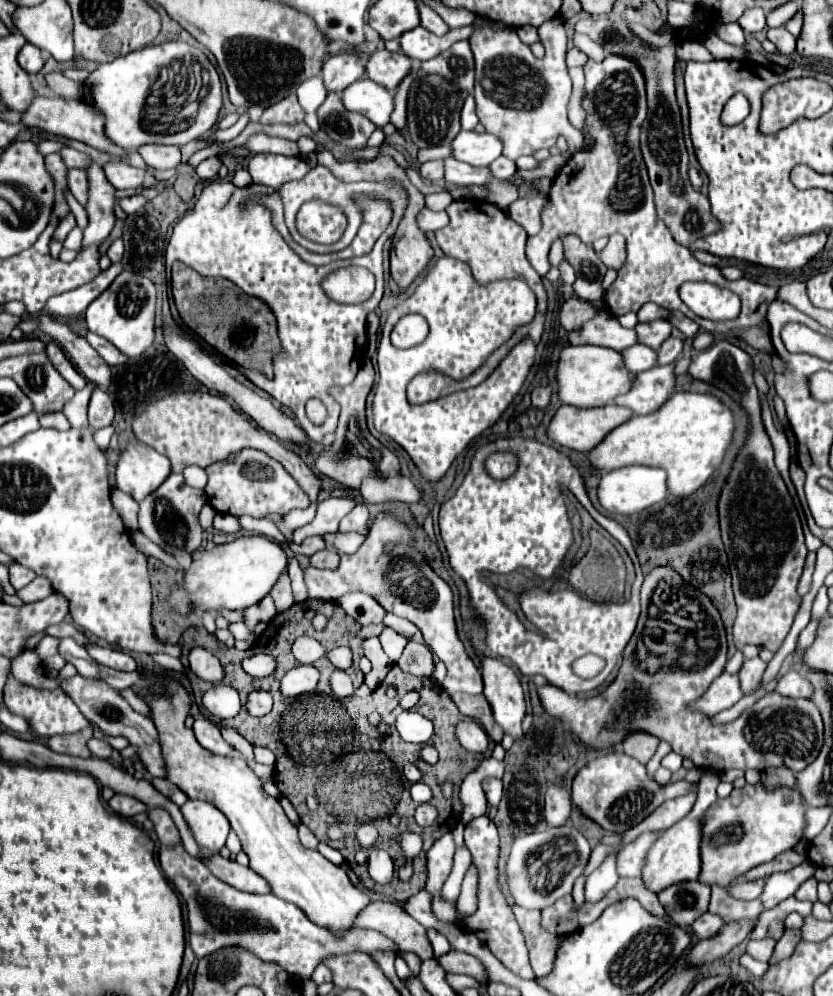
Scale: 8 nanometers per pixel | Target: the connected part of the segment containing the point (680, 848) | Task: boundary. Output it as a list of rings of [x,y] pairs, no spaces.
[[[701,776],[699,780],[699,794],[693,810],[667,828],[657,842],[651,846],[647,854],[647,866],[643,868],[643,882],[647,882],[649,890],[663,890],[663,886],[669,886],[671,882],[683,882],[683,880],[697,880],[701,872],[701,838],[703,838],[703,818],[711,804],[715,804],[719,798],[715,794],[715,788],[719,784],[719,778],[715,776]]]

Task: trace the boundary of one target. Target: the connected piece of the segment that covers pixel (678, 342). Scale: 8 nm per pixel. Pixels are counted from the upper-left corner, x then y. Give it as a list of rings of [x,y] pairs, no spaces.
[[[667,338],[661,348],[659,348],[659,364],[667,364],[667,362],[675,362],[675,358],[681,354],[683,350],[683,340],[681,338]]]

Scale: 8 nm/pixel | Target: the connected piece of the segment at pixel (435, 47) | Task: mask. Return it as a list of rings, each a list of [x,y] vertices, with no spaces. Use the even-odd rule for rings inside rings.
[[[417,26],[415,30],[409,30],[399,38],[401,50],[413,60],[433,58],[435,54],[447,50],[447,46],[451,46],[451,42],[457,42],[457,40],[459,40],[457,30],[451,30],[449,34],[439,38],[427,30],[423,30],[423,26]]]

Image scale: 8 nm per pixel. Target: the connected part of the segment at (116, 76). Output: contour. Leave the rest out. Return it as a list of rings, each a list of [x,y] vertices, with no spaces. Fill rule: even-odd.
[[[163,42],[157,46],[145,46],[141,50],[129,52],[127,56],[119,56],[113,62],[101,64],[89,74],[83,90],[85,102],[99,108],[105,116],[105,136],[123,150],[137,150],[145,144],[183,146],[211,130],[221,108],[221,82],[215,66],[201,50],[185,42]]]

